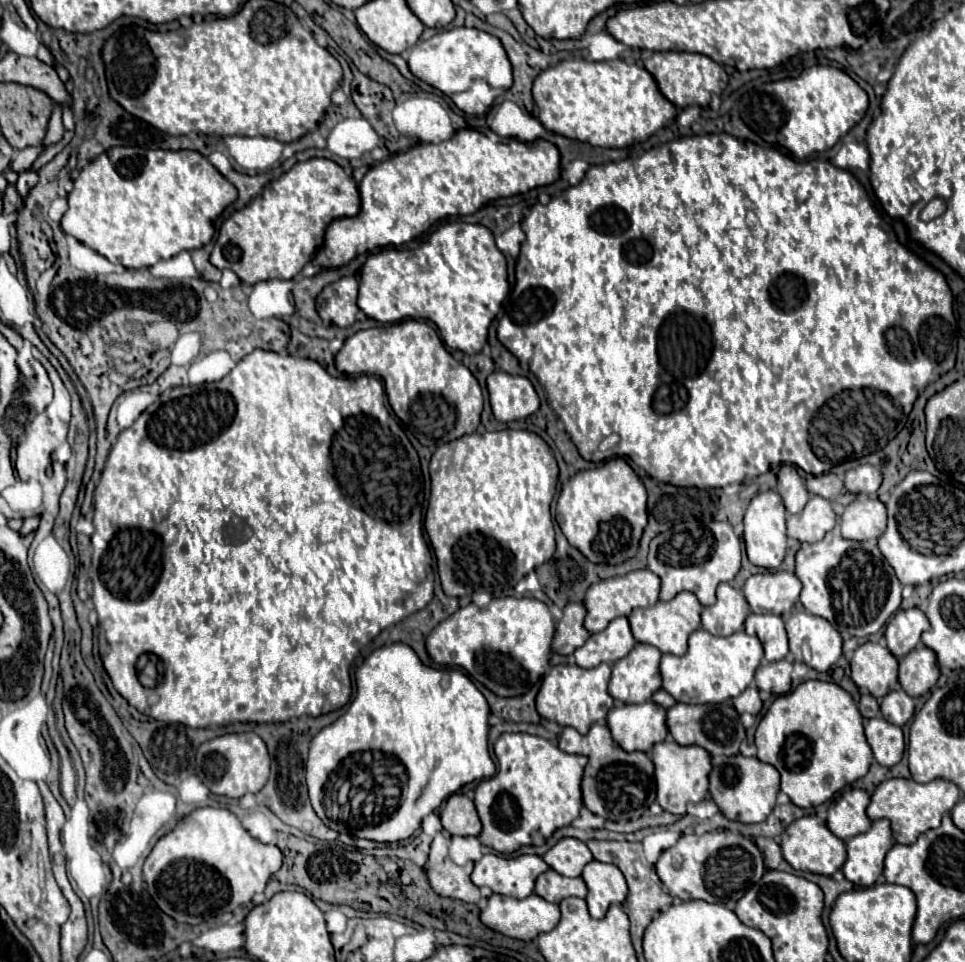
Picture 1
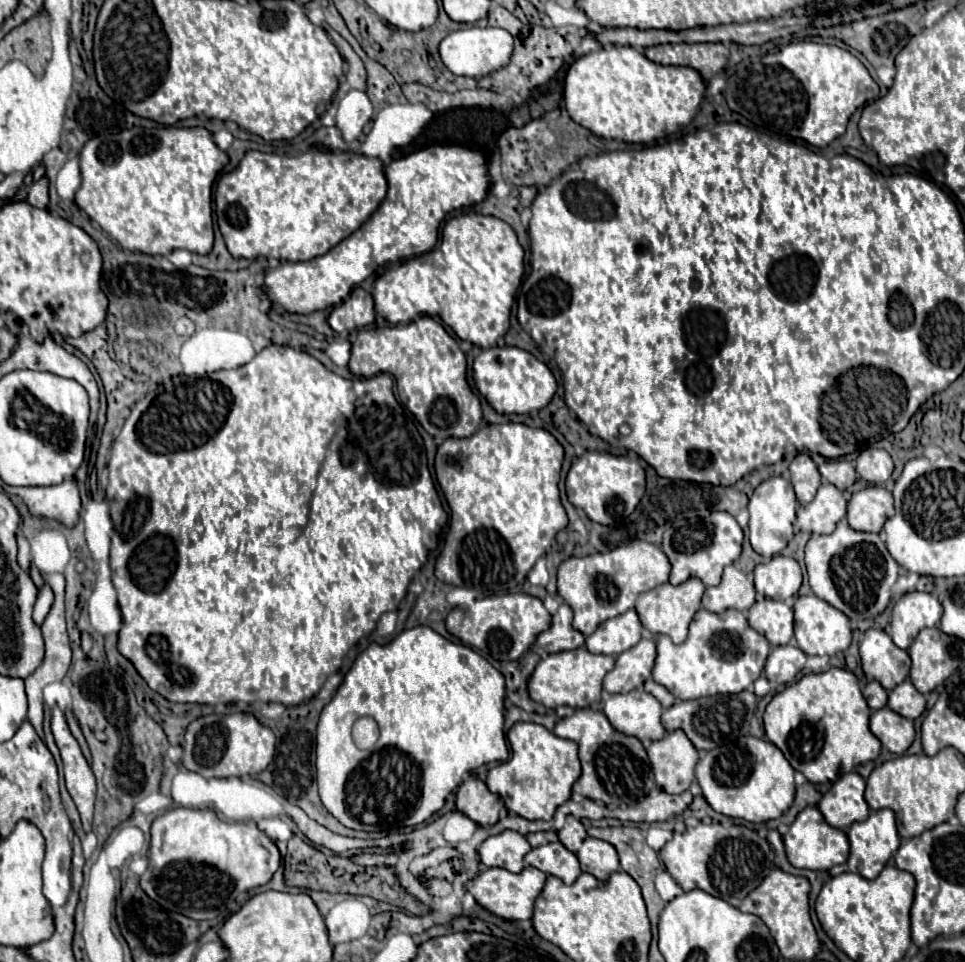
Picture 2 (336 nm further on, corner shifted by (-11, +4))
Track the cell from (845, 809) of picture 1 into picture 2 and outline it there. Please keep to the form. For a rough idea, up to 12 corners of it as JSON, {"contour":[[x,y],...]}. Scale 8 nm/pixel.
{"contour":[[840,775],[818,803],[824,819],[846,829],[868,819],[866,781]]}

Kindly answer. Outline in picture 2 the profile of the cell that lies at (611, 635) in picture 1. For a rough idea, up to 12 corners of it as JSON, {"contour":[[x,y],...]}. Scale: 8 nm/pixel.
{"contour":[[638,613],[606,619],[586,637],[592,653],[620,655],[642,639]]}

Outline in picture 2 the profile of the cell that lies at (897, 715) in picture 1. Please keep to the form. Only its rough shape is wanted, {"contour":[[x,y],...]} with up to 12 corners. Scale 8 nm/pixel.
{"contour":[[910,679],[888,695],[888,707],[906,719],[926,709]]}

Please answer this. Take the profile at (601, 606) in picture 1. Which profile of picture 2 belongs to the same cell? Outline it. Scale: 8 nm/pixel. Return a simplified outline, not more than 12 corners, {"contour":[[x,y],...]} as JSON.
{"contour":[[634,539],[568,557],[558,597],[588,637],[666,583],[670,561]]}

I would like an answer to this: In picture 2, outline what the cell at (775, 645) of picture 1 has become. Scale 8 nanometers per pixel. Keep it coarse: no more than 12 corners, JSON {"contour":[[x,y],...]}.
{"contour":[[758,599],[748,623],[772,647],[790,643],[792,609]]}

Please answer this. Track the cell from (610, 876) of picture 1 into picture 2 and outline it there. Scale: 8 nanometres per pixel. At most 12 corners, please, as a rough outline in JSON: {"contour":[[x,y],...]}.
{"contour":[[586,837],[576,853],[582,871],[606,881],[618,869],[610,843]]}

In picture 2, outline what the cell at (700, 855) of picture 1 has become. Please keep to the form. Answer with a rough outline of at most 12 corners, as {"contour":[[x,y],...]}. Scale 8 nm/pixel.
{"contour":[[698,823],[660,849],[684,891],[744,899],[774,851],[744,825]]}

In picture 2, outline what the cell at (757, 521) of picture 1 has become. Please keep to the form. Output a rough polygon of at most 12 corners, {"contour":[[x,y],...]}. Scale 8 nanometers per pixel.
{"contour":[[782,477],[750,497],[750,543],[770,559],[794,537],[798,501]]}

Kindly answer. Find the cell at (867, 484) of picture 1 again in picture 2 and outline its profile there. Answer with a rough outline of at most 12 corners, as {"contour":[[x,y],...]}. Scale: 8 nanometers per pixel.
{"contour":[[866,449],[856,471],[868,483],[884,483],[894,463],[888,451]]}

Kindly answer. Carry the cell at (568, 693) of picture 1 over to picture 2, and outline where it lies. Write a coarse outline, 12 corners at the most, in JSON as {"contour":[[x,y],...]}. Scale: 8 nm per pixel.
{"contour":[[586,647],[538,661],[530,699],[590,707],[614,657]]}

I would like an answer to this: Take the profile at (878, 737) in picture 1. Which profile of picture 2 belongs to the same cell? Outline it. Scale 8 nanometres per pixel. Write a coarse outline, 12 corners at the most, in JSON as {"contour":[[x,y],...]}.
{"contour":[[882,707],[870,731],[882,747],[904,753],[914,741],[910,719]]}

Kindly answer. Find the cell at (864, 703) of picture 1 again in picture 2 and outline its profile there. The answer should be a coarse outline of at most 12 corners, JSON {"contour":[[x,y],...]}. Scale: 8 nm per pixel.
{"contour":[[878,681],[864,687],[868,707],[886,707],[888,693]]}

